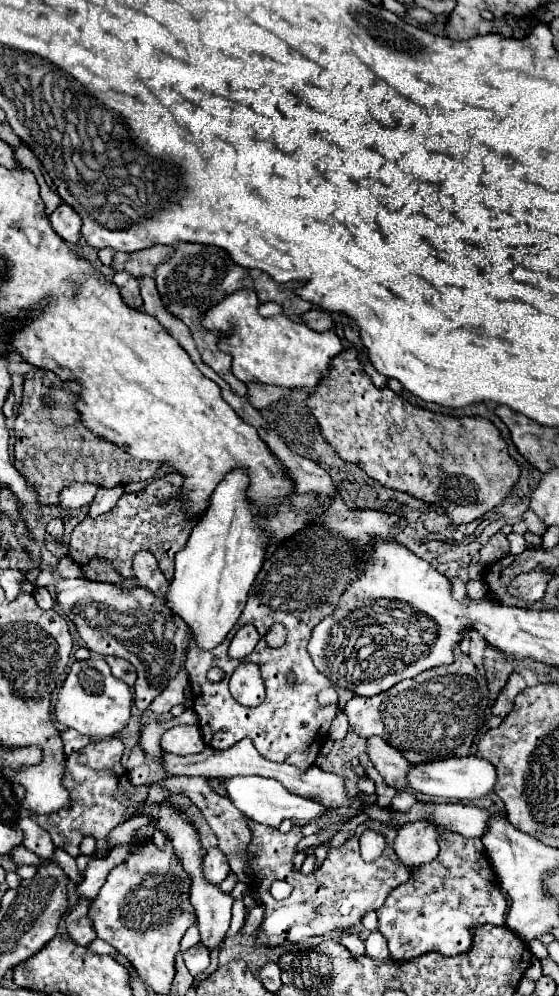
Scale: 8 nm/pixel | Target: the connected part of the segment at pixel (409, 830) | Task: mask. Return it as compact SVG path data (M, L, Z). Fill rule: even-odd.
M432 818L408 822L400 828L394 850L406 866L420 866L432 862L438 856L438 826Z

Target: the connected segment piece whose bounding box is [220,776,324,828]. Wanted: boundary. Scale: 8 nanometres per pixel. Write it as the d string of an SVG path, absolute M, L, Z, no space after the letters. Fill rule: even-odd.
M234 776L234 778L222 778L220 780L222 788L228 788L228 798L232 800L232 804L244 812L246 818L258 822L258 824L266 824L272 828L278 828L278 824L284 818L290 820L318 820L324 814L324 806L316 800L304 798L304 796L296 796L290 790L286 790L278 780L272 778L262 778L262 776Z

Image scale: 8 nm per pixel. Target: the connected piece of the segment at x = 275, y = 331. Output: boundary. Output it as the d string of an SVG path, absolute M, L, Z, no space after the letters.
M248 288L228 294L220 304L206 310L206 314L202 314L202 328L222 334L218 348L232 356L232 373L244 384L262 382L284 388L314 388L330 370L332 358L342 350L334 330L316 332L286 316L262 318L258 314L258 296Z

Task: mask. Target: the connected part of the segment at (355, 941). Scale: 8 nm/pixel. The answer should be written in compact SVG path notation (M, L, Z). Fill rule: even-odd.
M344 934L342 936L342 940L340 940L354 956L362 956L362 954L366 954L366 948L364 948L364 942L360 940L360 936L358 934Z

